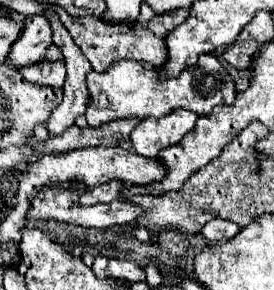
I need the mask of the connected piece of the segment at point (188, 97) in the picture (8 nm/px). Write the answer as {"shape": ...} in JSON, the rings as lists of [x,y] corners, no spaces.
{"shape":[[[203,54],[193,70],[185,70],[167,80],[161,80],[157,70],[143,68],[137,60],[117,60],[105,72],[89,72],[87,90],[89,102],[85,118],[89,126],[101,126],[117,118],[161,118],[177,108],[185,108],[197,116],[203,116],[219,104],[233,104],[237,94],[233,78],[211,54]]]}

